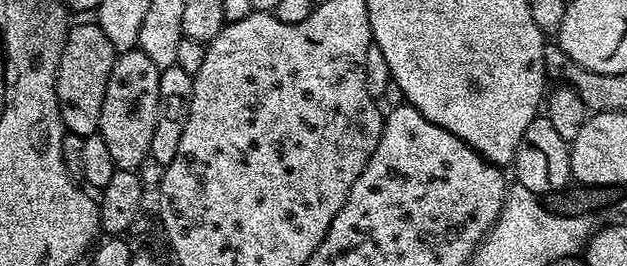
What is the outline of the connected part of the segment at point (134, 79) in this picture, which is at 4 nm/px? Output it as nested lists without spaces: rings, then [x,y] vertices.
[[[139,49],[122,51],[114,58],[111,77],[107,81],[107,93],[103,97],[103,109],[101,110],[101,125],[99,133],[103,141],[107,141],[107,149],[111,152],[111,161],[115,161],[119,171],[137,171],[141,162],[149,159],[151,149],[151,137],[155,134],[155,120],[159,118],[159,77],[162,68],[147,57]]]

